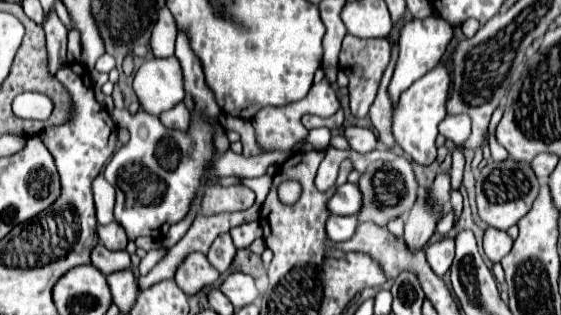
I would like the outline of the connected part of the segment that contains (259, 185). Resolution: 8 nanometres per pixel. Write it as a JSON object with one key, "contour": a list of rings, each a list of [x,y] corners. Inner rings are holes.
{"contour":[[[262,175],[258,179],[242,179],[242,183],[256,193],[256,203],[262,205],[266,195],[268,195],[268,191],[270,191],[270,187],[272,187],[272,177],[270,175]]]}

